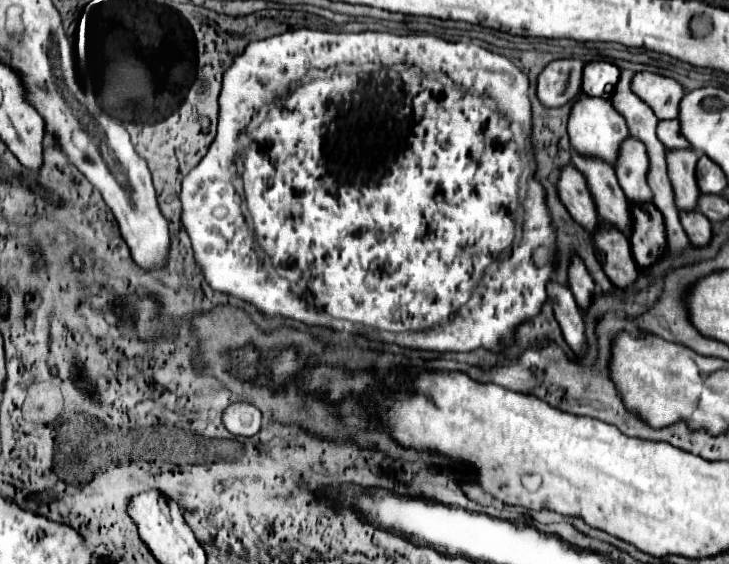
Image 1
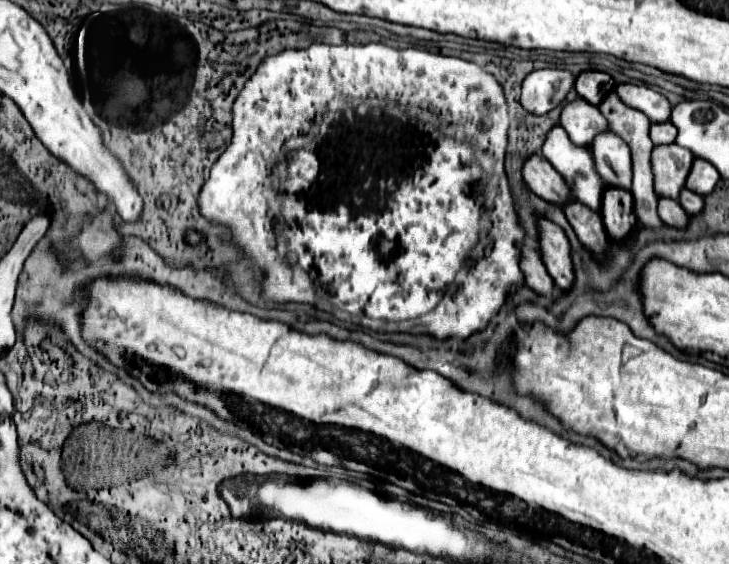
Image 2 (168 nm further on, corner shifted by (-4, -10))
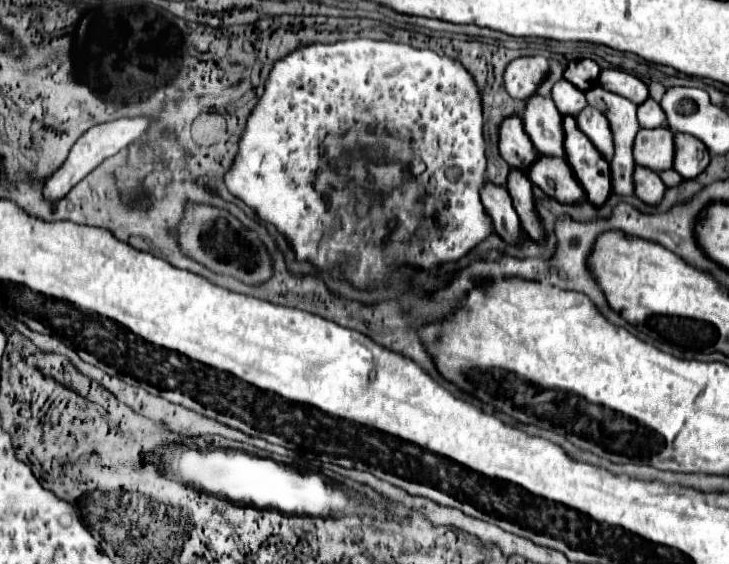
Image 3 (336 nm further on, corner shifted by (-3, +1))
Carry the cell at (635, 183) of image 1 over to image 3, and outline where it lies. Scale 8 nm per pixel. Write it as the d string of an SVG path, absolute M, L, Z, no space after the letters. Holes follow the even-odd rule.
M588 106L588 108L584 108L584 112L580 112L580 116L576 118L576 124L592 140L592 144L598 148L598 152L606 160L612 160L614 140L612 140L612 130L610 130L608 118L602 112L598 112L596 108Z

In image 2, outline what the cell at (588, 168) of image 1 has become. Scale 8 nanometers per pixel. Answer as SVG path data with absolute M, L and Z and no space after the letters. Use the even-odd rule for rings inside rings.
M557 125L547 131L545 143L541 145L541 155L559 171L559 175L563 175L565 183L569 183L573 197L577 197L577 201L585 203L593 211L599 211L605 181L595 171L595 163L593 163L593 155L591 155L589 147L577 147L577 145L569 143L569 135L565 135L565 129L561 125Z

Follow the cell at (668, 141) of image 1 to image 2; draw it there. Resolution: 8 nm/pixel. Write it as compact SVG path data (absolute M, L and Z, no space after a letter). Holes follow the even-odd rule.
M665 121L665 123L653 123L651 127L651 139L655 145L665 145L665 143L673 143L675 137L677 137L677 129L671 121Z

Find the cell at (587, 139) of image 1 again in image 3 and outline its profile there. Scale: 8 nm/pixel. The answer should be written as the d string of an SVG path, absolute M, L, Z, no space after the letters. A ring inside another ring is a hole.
M560 80L552 88L552 100L562 116L578 116L586 106L586 96L568 80Z

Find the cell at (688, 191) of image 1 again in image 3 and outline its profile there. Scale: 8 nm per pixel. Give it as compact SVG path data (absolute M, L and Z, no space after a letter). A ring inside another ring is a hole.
M660 126L654 130L640 130L634 144L636 164L654 172L664 172L674 166L674 134Z

